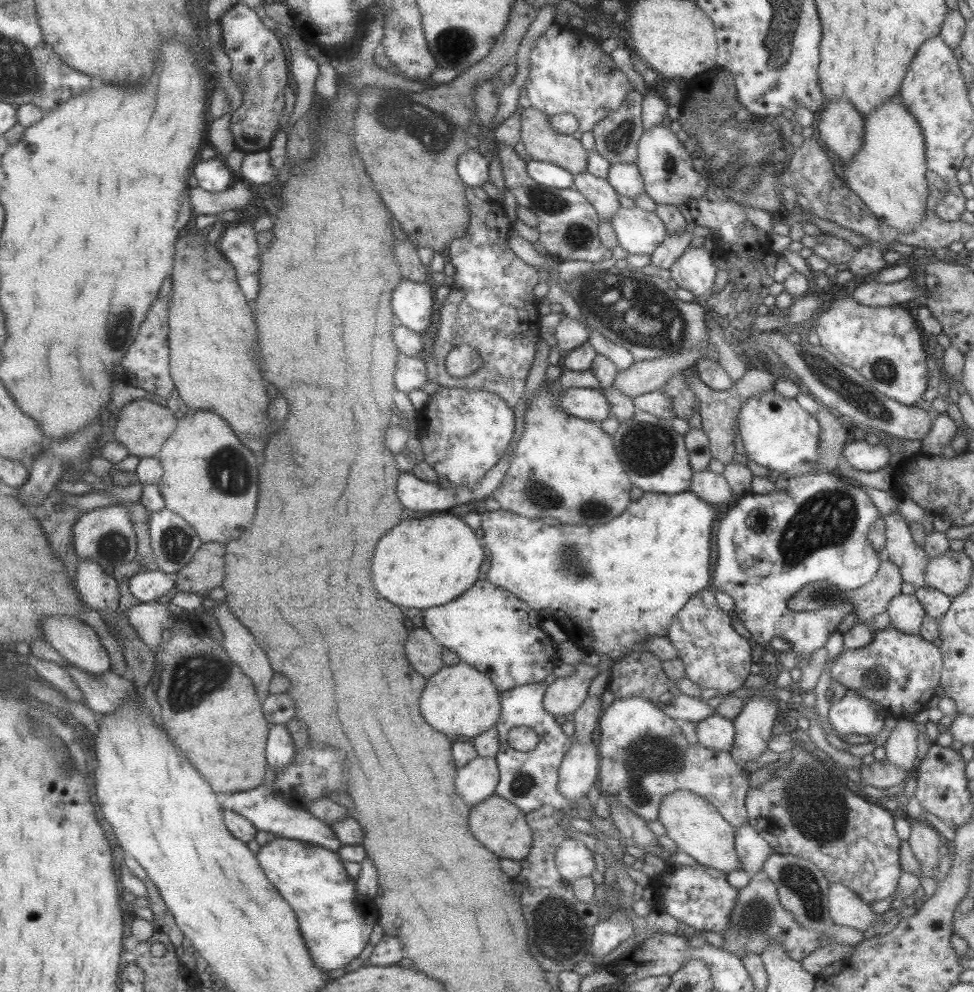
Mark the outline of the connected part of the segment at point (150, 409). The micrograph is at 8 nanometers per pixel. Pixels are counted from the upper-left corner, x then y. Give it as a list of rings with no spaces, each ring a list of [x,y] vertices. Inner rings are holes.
[[[139,398],[127,404],[120,411],[111,436],[124,444],[134,456],[157,457],[166,440],[177,428],[179,416],[180,414],[176,414],[167,406],[160,406],[157,402],[147,398]]]

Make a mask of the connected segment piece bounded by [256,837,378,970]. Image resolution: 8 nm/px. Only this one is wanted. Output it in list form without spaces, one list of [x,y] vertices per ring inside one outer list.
[[[276,837],[260,847],[256,859],[267,879],[294,909],[299,920],[301,935],[308,946],[307,949],[310,950],[310,958],[318,968],[344,969],[351,960],[359,956],[362,949],[369,944],[372,928],[378,922],[378,914],[374,912],[376,908],[372,908],[372,901],[364,899],[357,891],[357,884],[346,872],[336,851],[308,841]]]

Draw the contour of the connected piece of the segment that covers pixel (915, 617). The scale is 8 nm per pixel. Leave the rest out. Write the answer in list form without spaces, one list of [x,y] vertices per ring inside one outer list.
[[[900,594],[888,606],[890,627],[906,634],[918,635],[927,615],[915,595]]]

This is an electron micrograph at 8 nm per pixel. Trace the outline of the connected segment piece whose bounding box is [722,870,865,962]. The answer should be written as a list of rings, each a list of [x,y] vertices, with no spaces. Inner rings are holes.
[[[763,870],[751,877],[748,885],[739,890],[738,900],[732,909],[729,921],[727,931],[722,934],[725,939],[722,949],[733,952],[740,958],[748,951],[760,955],[768,944],[780,943],[792,960],[800,962],[805,956],[821,947],[819,945],[820,937],[828,936],[831,938],[831,943],[844,943],[853,947],[865,939],[861,930],[852,927],[835,924],[832,928],[820,931],[810,930],[798,924],[794,915],[781,905],[776,885]]]

